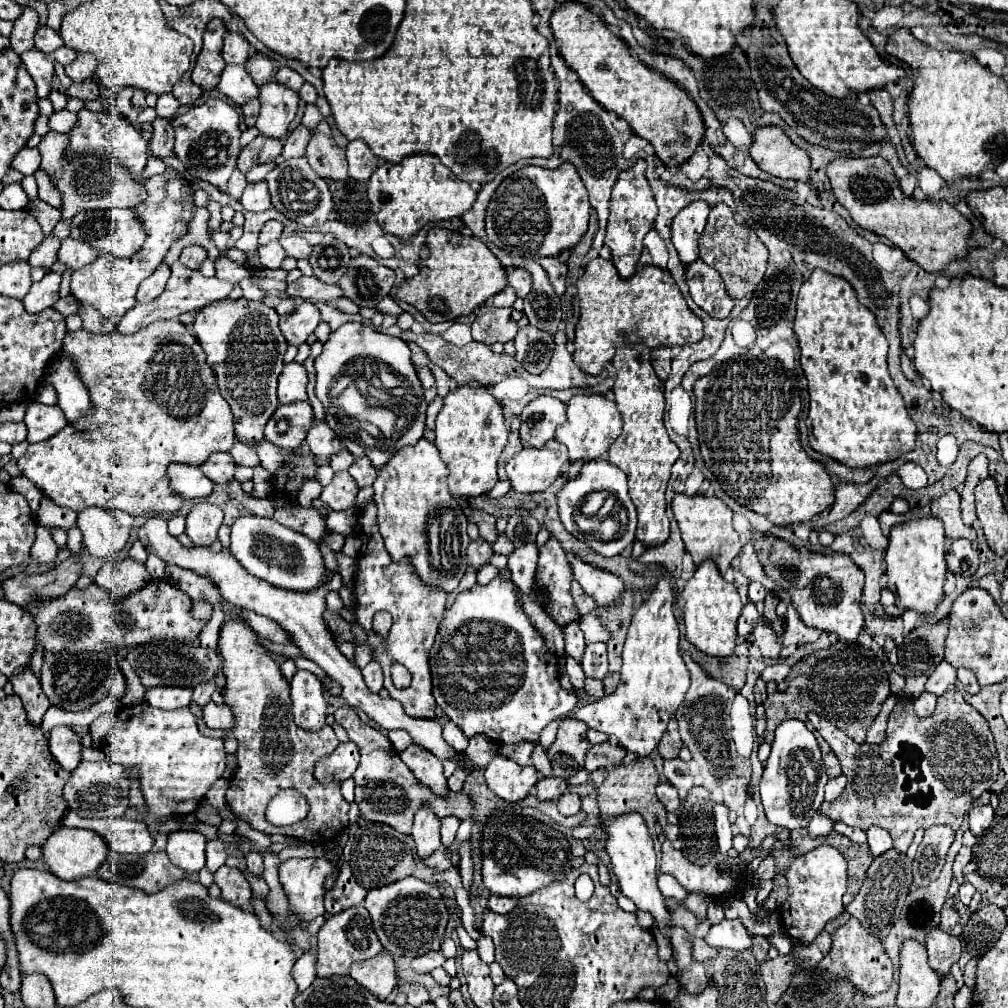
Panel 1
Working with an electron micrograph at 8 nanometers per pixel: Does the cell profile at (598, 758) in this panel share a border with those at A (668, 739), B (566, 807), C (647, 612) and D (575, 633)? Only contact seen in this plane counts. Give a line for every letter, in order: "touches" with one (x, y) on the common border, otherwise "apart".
A: apart
B: apart
C: touches (620, 745)
D: apart

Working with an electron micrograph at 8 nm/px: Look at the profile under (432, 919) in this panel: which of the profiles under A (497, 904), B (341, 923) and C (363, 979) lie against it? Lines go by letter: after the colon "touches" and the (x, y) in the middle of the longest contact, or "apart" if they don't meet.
A: apart
B: touches (373, 926)
C: touches (388, 952)

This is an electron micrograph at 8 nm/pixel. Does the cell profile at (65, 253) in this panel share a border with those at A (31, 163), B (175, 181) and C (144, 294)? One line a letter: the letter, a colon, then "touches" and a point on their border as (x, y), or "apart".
A: apart
B: touches (88, 263)
C: apart

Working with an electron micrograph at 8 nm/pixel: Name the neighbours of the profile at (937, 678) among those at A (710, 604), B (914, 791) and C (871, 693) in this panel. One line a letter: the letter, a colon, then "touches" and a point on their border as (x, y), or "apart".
A: apart
B: touches (945, 691)
C: apart

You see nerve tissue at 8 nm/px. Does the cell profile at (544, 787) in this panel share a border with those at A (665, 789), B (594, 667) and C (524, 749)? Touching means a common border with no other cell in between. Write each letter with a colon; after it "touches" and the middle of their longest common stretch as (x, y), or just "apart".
A: apart
B: apart
C: apart

